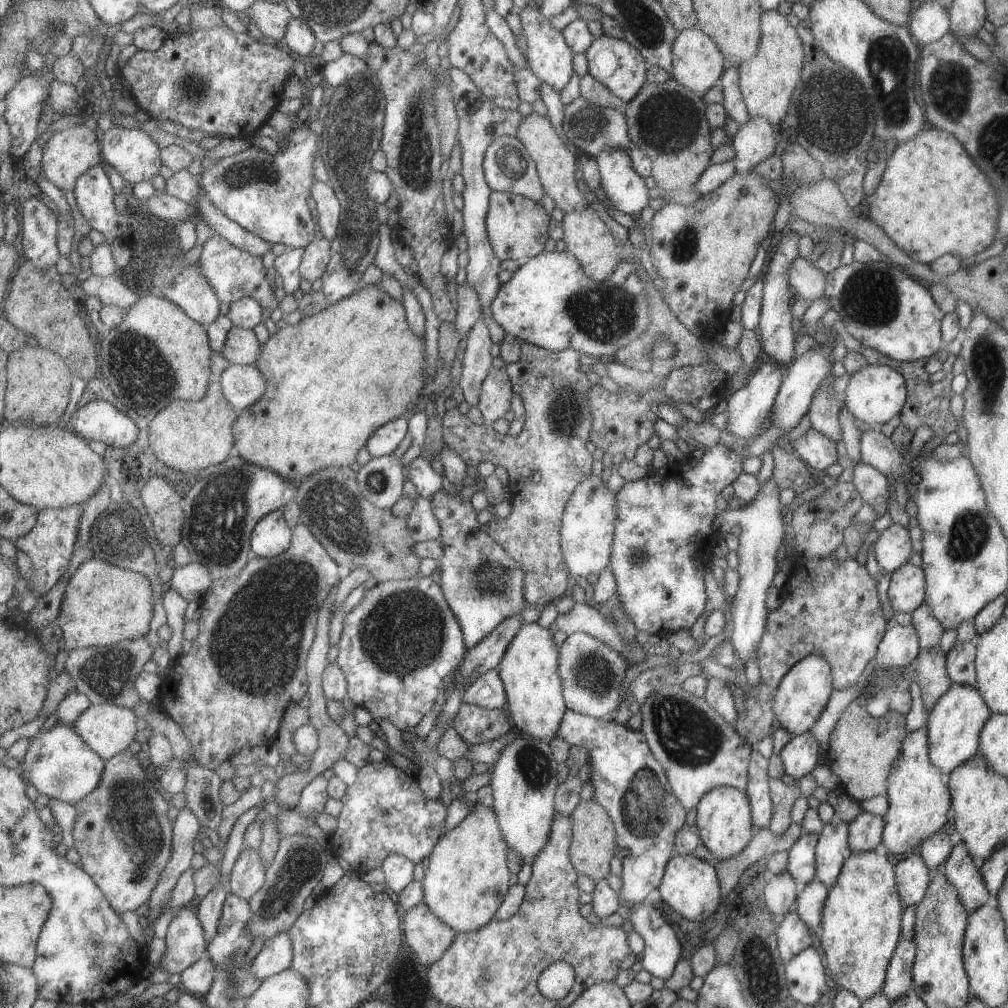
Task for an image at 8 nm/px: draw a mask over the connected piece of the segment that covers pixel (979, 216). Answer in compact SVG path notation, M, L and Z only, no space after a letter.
M926 126L919 134L896 144L886 160L884 172L875 190L865 198L861 211L873 221L903 253L915 262L928 265L943 254L957 255L961 260L981 252L995 240L998 206L993 188L979 172L963 145L947 131Z

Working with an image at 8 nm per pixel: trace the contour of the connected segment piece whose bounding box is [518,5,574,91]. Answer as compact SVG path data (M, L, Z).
M525 5L518 9L522 34L526 38L526 60L530 64L530 71L540 80L546 82L555 90L561 90L569 82L573 68L571 57L574 52L567 46L563 35L551 26L550 20L545 18L537 8Z

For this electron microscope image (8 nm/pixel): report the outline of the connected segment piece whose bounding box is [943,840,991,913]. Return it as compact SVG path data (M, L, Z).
M962 840L951 847L951 852L943 862L943 872L968 913L991 901L978 863L971 858Z

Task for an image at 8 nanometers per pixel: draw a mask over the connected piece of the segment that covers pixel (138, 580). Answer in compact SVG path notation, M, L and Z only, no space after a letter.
M93 557L82 563L73 573L68 582L65 600L58 616L58 630L62 632L63 640L69 649L89 647L107 647L121 641L135 640L151 634L153 620L154 585L147 575L139 571L124 569L99 557Z

